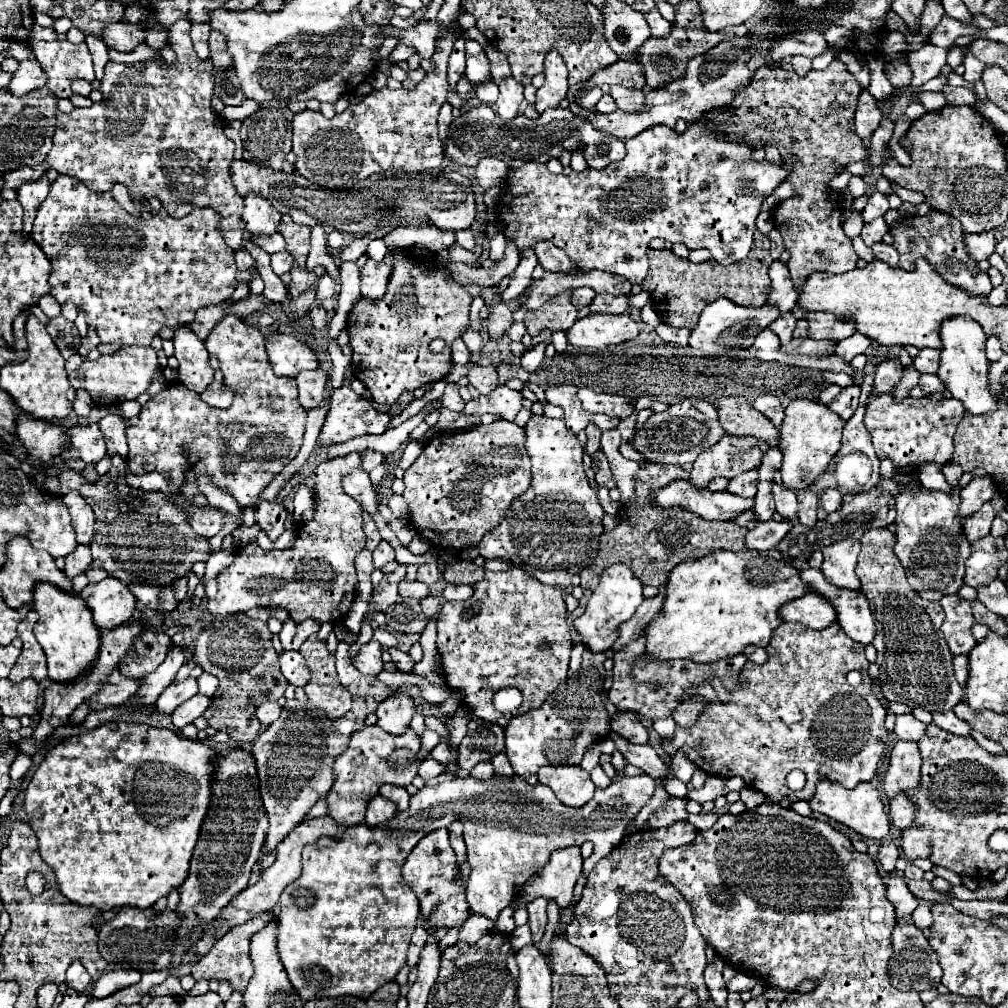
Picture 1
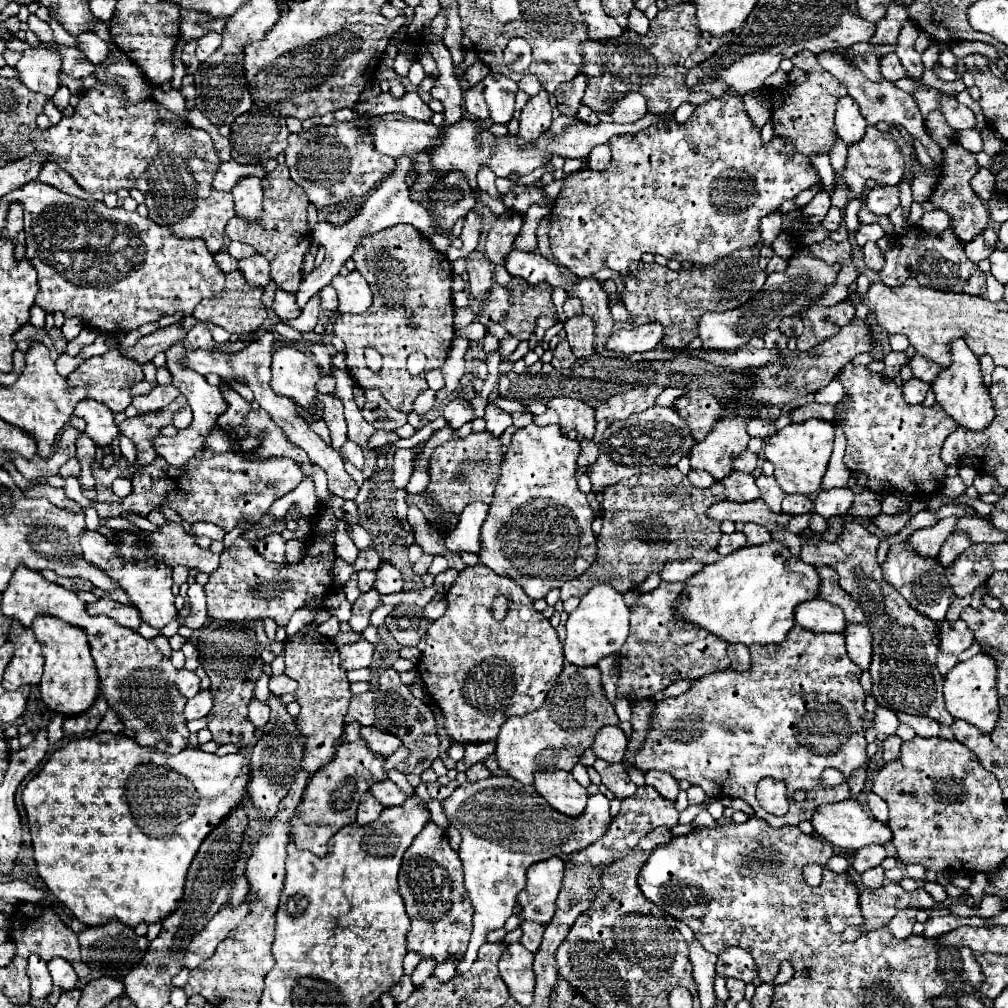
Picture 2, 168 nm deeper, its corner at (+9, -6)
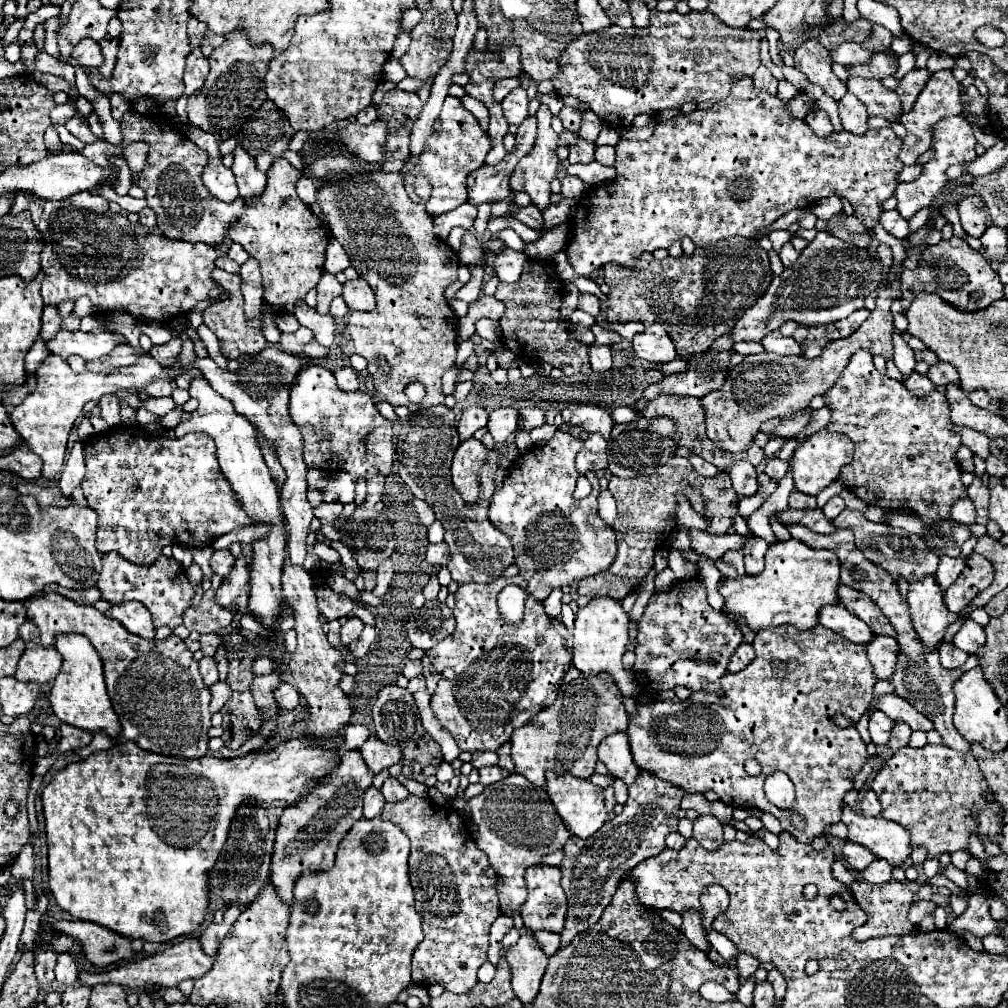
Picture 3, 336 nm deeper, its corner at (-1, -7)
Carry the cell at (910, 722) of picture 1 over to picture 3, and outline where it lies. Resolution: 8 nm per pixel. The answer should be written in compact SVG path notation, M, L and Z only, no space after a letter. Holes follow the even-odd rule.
M874 711L870 715L870 723L868 723L868 731L870 731L872 743L886 745L888 737L890 737L890 731L892 731L892 725L894 725L894 721L890 717L886 717L880 711Z

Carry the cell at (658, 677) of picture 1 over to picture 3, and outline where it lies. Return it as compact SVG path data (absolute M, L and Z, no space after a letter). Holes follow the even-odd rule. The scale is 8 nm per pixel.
M698 577L682 579L672 585L672 589L654 593L644 609L644 615L638 621L638 645L636 645L636 665L634 677L640 677L642 685L652 691L674 689L678 685L692 691L720 691L720 677L726 673L728 661L736 647L742 643L742 631L734 621L728 621L724 613L714 611L706 603L706 589Z

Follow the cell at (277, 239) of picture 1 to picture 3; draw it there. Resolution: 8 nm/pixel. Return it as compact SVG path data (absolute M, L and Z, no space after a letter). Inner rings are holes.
M232 243L232 245L228 247L228 257L230 257L230 259L234 259L238 265L242 265L250 255L244 251L244 247L242 247L242 245Z

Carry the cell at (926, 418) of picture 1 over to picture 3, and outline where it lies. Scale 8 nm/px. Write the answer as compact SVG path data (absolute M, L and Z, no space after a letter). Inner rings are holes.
M858 351L834 387L824 393L824 403L832 411L828 431L844 433L854 443L854 457L841 469L840 483L868 505L878 505L886 511L916 513L926 527L926 545L938 555L960 557L960 545L950 537L944 537L944 547L934 547L930 541L938 537L932 527L940 521L952 521L952 505L966 497L966 487L960 481L962 471L954 457L962 443L948 429L952 423L946 397L938 391L928 393L928 397L908 393L904 383L874 369L868 351Z

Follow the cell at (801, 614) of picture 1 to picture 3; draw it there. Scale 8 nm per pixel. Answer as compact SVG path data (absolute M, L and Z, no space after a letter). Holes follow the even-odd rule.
M840 603L820 609L820 625L832 629L834 633L846 637L852 643L866 645L874 637L872 629Z

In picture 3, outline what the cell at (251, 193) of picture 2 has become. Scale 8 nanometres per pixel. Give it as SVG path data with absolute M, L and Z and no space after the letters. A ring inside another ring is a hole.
M240 145L234 147L232 155L234 155L232 173L236 177L236 185L240 189L240 197L242 199L250 199L250 197L260 195L264 191L264 187L266 187L266 173L256 169L254 157L250 157Z

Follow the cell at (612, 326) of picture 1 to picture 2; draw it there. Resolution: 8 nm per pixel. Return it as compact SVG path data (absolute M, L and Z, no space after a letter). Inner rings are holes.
M644 324L636 328L622 328L606 340L606 348L616 356L630 356L636 352L654 350L656 344L662 340L662 326L660 324Z

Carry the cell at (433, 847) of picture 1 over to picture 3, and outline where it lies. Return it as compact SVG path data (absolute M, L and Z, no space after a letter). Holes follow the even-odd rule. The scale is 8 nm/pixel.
M410 795L400 803L386 803L380 819L400 825L412 843L410 883L424 921L424 941L412 957L412 981L416 985L438 983L446 991L468 993L478 983L476 971L486 961L490 927L500 915L496 873L492 873L488 857L476 847L460 813L452 805L436 805L430 797Z

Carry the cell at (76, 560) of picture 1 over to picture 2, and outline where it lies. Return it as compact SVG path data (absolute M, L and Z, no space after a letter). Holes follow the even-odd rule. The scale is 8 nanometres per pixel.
M60 576L60 578L56 580L56 584L60 584L60 586L68 588L68 590L72 590L72 592L80 592L80 590L92 590L92 588L94 588L90 582L82 580L82 578L62 578L62 576Z

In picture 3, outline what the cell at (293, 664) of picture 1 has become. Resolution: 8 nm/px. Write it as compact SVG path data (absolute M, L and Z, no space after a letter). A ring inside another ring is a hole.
M286 681L276 689L274 697L276 697L276 703L280 705L280 711L282 713L288 713L288 711L296 709L298 707L298 701L300 701L298 691L290 683L286 683Z

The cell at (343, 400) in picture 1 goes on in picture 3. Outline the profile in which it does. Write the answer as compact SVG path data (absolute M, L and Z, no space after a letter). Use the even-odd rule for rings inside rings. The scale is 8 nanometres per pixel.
M116 425L84 441L84 461L86 475L80 487L88 505L98 513L96 547L102 555L116 551L130 563L152 565L164 545L208 547L210 537L220 537L250 523L250 517L238 507L228 481L220 473L214 441L206 433L186 433L182 439L168 439L168 435L150 435L140 427Z

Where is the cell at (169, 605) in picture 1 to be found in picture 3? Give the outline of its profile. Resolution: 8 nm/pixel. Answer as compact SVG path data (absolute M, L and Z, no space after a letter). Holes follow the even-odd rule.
M108 553L102 557L102 573L98 579L98 589L102 591L102 599L112 605L124 601L144 603L152 613L154 627L168 625L170 629L182 625L182 613L192 605L192 597L196 593L186 577L186 571L174 559L160 555L154 565L142 567L142 565L128 563L118 553Z

